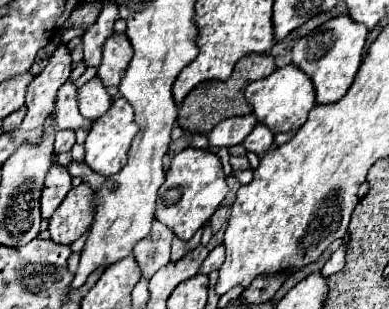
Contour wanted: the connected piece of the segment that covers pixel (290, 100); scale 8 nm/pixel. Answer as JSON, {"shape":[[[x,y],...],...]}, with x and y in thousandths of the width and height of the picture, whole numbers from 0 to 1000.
{"shape":[[[738,210],[707,223],[681,256],[640,269],[630,288],[630,320],[645,333],[661,392],[686,405],[702,430],[758,430],[789,392],[794,359],[810,346],[810,288],[779,230],[769,230],[758,210]]]}

